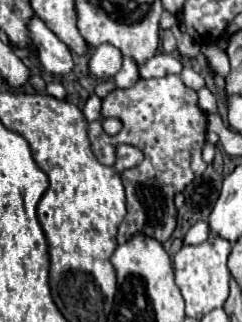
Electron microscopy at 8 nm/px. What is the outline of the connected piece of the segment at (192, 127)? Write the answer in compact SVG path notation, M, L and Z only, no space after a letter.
M167 75L161 79L139 79L129 89L115 89L103 99L103 117L117 117L123 121L123 129L117 135L107 135L101 129L101 121L89 123L89 139L95 157L103 165L115 163L115 149L121 143L135 145L143 151L145 159L133 169L121 173L127 193L127 215L119 225L117 241L125 243L133 233L143 231L157 241L167 241L177 225L177 211L173 205L175 193L183 191L197 175L207 169L201 159L205 145L207 117L197 107L197 93L189 89L179 75Z

